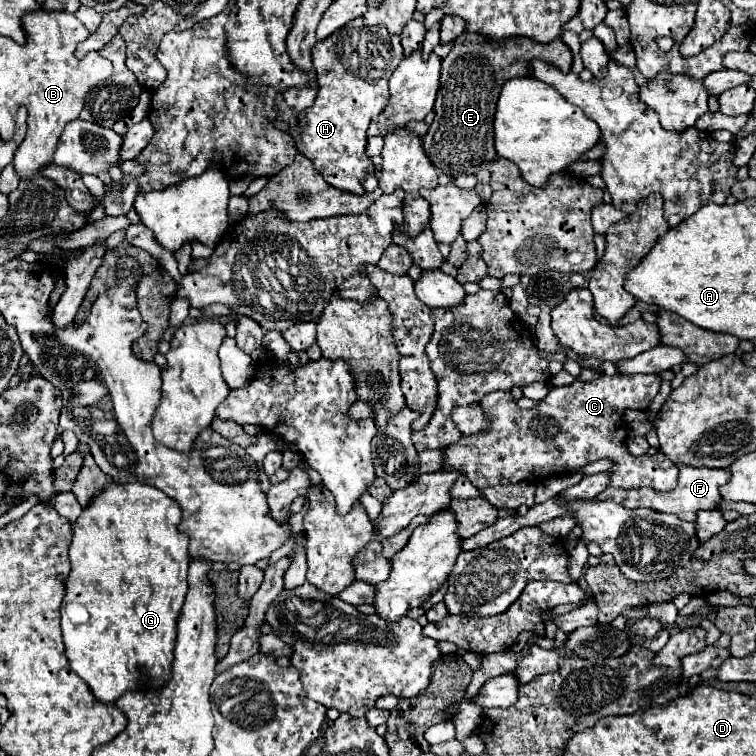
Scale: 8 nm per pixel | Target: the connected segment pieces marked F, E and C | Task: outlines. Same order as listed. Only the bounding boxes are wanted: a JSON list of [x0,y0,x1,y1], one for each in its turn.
[[594,466,730,522],[422,32,572,178],[444,374,662,490]]

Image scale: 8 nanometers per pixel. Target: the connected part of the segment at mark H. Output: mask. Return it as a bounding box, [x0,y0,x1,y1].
[294,18,402,196]

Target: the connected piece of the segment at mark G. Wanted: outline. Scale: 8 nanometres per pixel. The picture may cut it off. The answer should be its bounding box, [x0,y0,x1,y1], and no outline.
[60,482,190,704]

